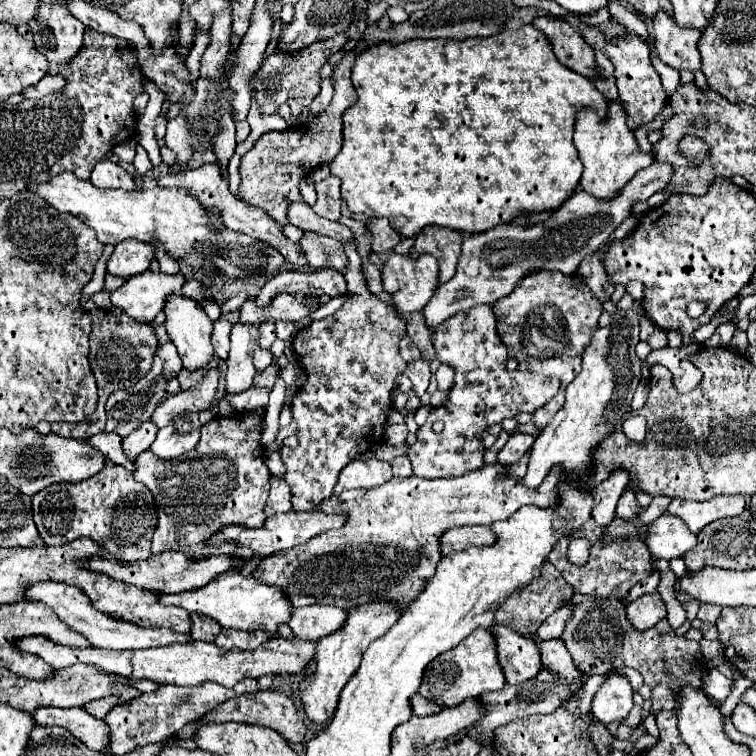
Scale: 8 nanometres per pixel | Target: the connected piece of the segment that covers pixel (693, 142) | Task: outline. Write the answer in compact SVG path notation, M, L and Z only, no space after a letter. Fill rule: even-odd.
M683 136L679 140L679 154L691 164L699 164L709 156L709 144L697 136Z

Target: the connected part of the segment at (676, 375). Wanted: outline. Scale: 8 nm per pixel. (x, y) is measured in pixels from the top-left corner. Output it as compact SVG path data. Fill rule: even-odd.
M689 344L689 346L679 346L679 348L671 348L665 346L661 350L653 350L647 356L647 364L663 364L671 370L673 374L673 384L675 388L685 394L689 390L693 390L699 382L701 382L701 372L699 368L691 362L691 354L695 354L699 350L697 344Z

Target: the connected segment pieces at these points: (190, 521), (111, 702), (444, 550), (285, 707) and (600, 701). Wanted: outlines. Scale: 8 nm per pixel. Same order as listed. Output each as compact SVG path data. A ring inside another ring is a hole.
M257 410L227 418L217 416L203 426L197 448L179 458L163 460L151 450L141 452L135 458L133 476L151 490L157 506L159 524L153 534L151 552L175 550L191 560L199 560L209 554L203 542L221 526L243 524L259 528L265 522L263 506L269 496L271 472L263 464L261 416Z
M110 695L93 700L84 705L84 710L98 719L104 719L107 713L117 705L118 699L119 696Z
M461 526L461 528L447 530L439 538L439 546L441 546L441 554L449 556L449 554L461 552L469 546L493 544L493 540L495 540L495 536L489 526Z
M261 690L257 696L237 696L231 698L223 704L223 710L213 710L209 712L209 716L203 716L201 722L245 722L245 724L257 724L257 726L267 726L277 730L283 738L287 738L289 744L297 744L303 742L307 728L303 724L303 720L299 718L299 712L293 704L293 700L283 694L281 690Z
M611 674L593 698L593 714L603 722L623 722L633 708L633 688L625 676Z

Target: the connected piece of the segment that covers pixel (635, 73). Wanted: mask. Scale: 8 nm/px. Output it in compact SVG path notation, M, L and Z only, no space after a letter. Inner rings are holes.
M565 16L565 20L569 24L575 24L577 26L577 32L595 48L599 48L615 66L615 82L617 82L617 88L619 88L619 100L623 102L623 108L629 116L627 124L631 130L637 130L649 122L653 122L657 118L657 114L665 108L667 104L667 94L663 90L663 84L661 84L661 78L659 74L655 72L655 68L651 66L649 62L649 46L633 32L627 32L623 38L617 38L617 40L611 40L607 42L605 36L593 28L593 26L585 26L577 16Z

